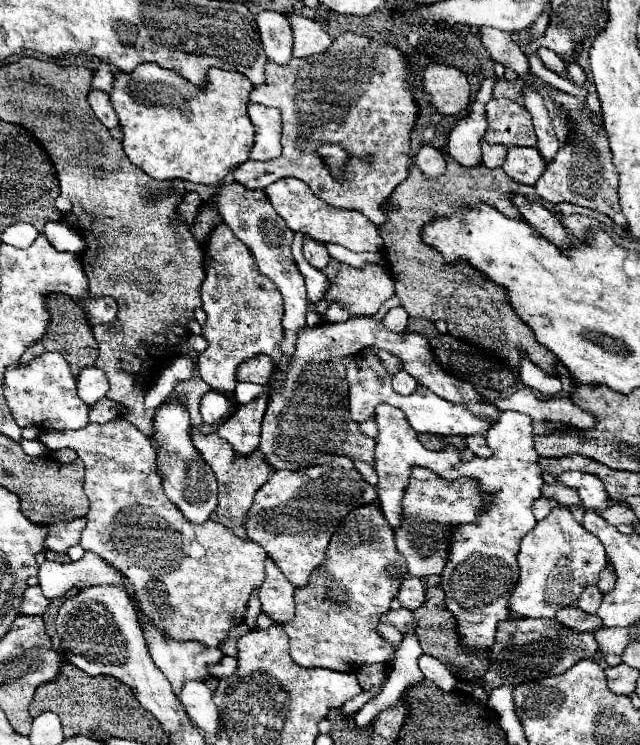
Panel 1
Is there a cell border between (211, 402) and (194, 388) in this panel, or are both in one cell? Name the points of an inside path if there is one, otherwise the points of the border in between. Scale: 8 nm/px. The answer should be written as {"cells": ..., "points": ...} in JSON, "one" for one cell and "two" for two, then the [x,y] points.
{"cells":"two","points":[[211,389],[209,392],[205,393],[201,399],[201,418],[203,419],[203,422],[205,422],[205,424],[209,424],[209,426],[219,423]]}

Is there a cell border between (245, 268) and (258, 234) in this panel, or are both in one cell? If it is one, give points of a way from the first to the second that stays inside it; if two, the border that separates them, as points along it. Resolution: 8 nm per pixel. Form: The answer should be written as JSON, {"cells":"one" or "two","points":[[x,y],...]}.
{"cells":"two","points":[[231,230],[238,240],[241,240],[248,246],[249,253],[252,255],[257,269],[266,278],[271,280]]}

